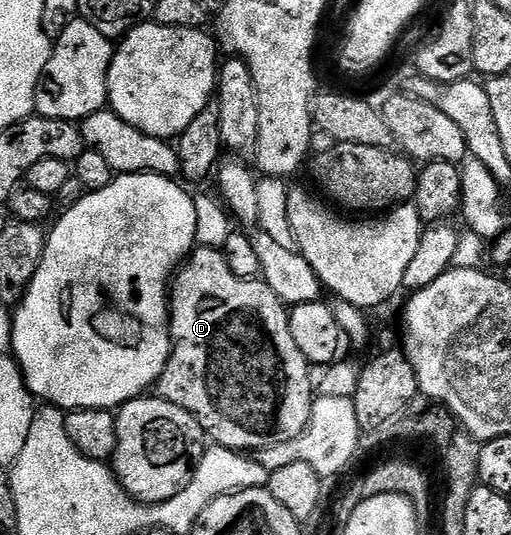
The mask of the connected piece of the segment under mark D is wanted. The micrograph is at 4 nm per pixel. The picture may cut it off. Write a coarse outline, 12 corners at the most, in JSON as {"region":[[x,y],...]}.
{"region":[[195,246],[161,398],[245,452],[309,424],[287,304]]}

